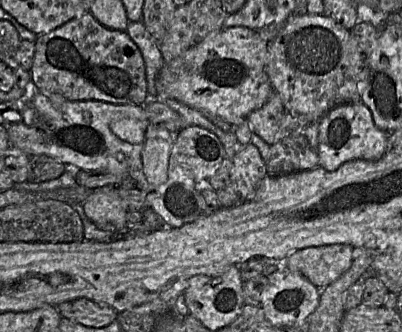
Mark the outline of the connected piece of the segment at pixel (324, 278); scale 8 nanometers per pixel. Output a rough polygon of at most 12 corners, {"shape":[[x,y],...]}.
{"shape":[[348,244],[307,247],[286,267],[323,289],[350,269]]}

